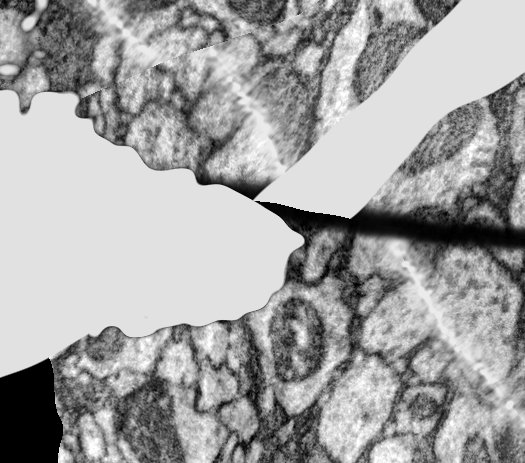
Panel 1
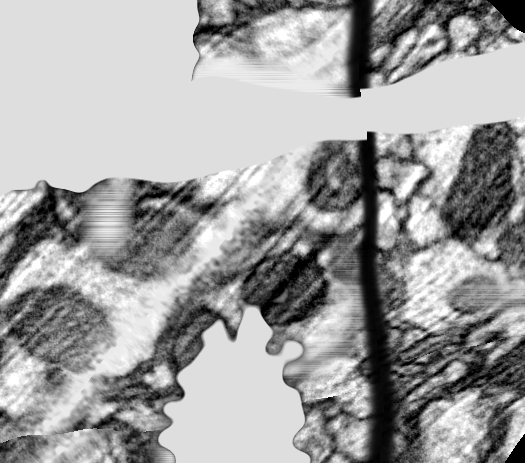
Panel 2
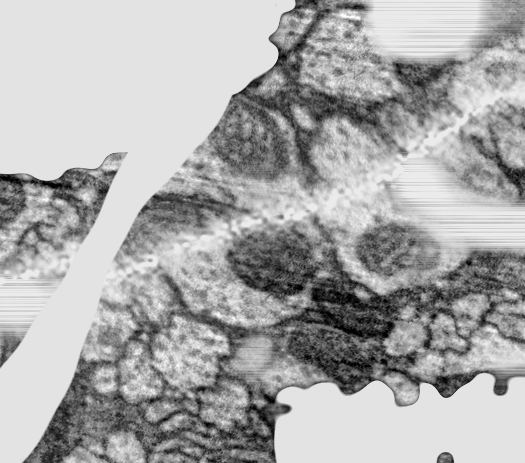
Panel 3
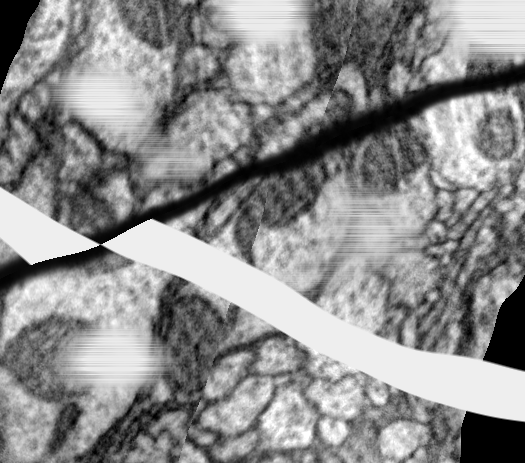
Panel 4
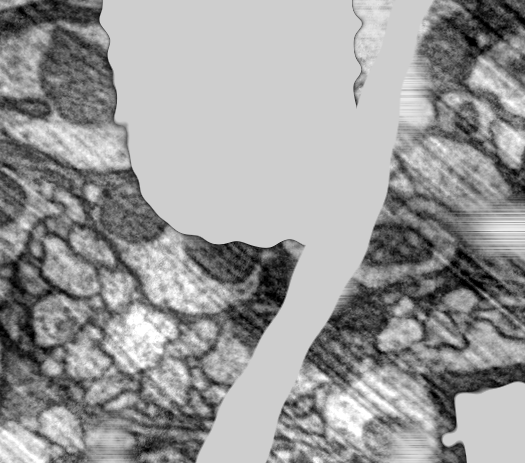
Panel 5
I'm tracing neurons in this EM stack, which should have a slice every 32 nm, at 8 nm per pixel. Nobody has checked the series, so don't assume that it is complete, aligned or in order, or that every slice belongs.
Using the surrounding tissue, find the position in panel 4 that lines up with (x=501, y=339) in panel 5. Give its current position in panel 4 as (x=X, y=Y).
(x=443, y=53)

